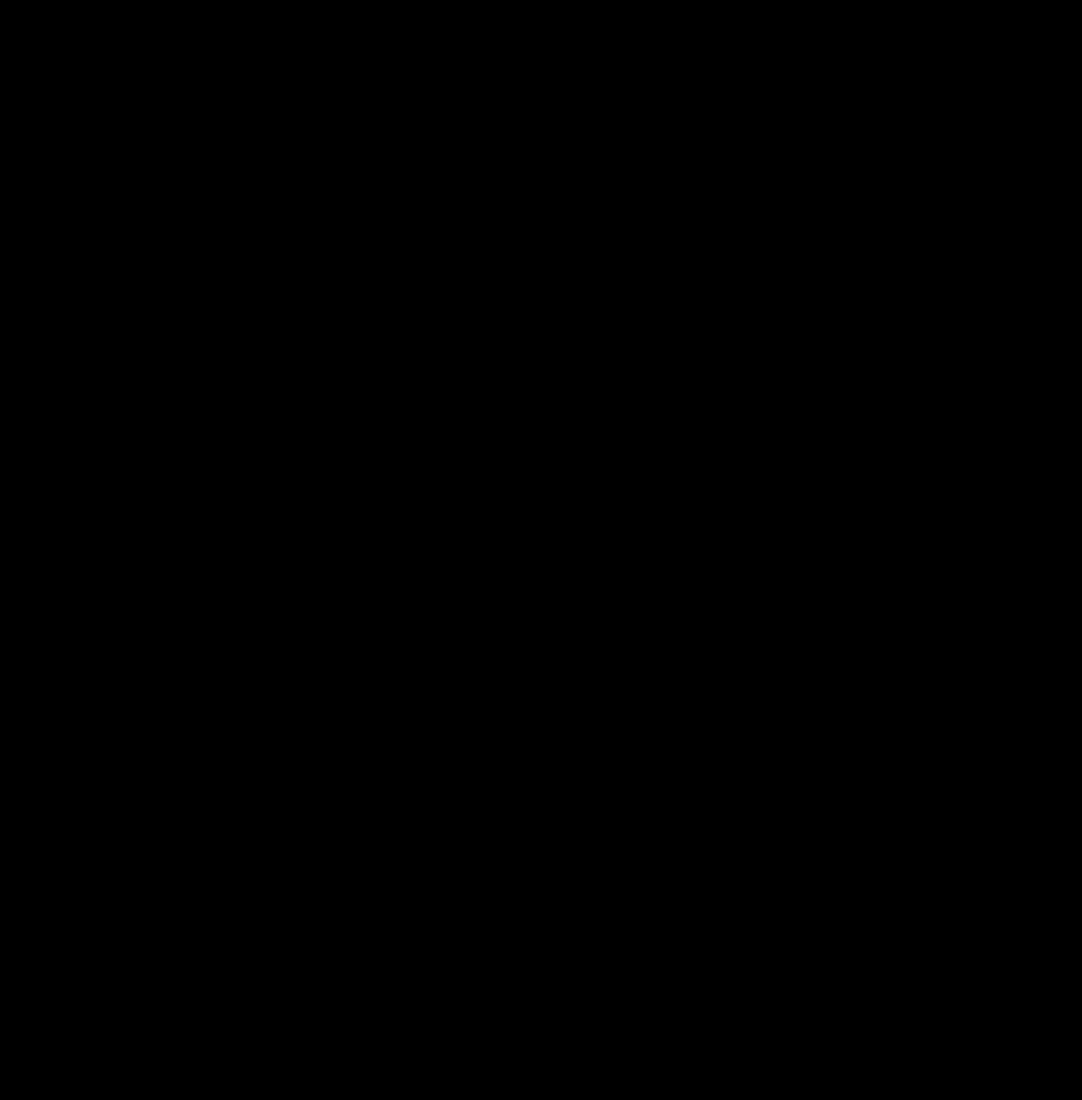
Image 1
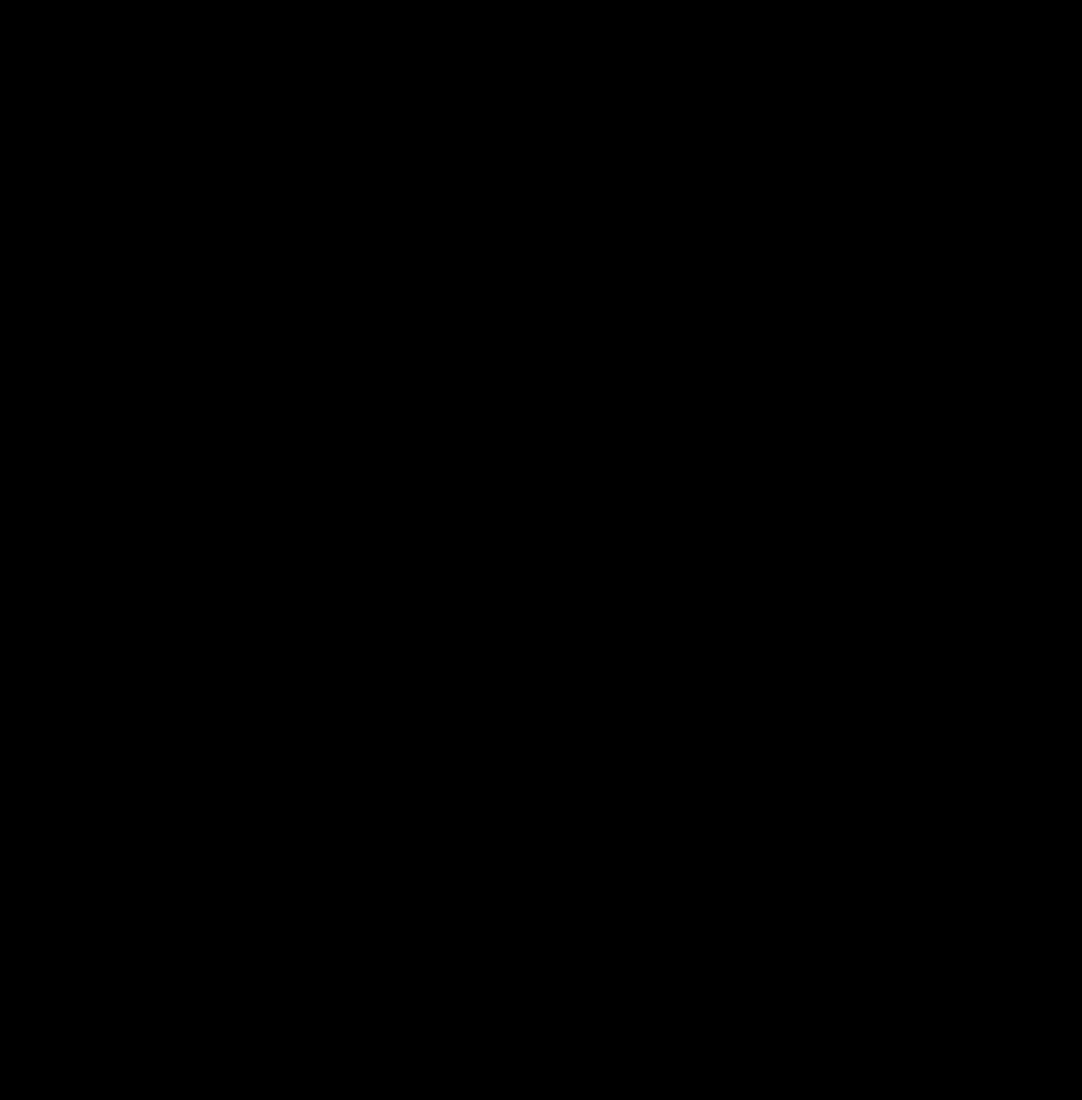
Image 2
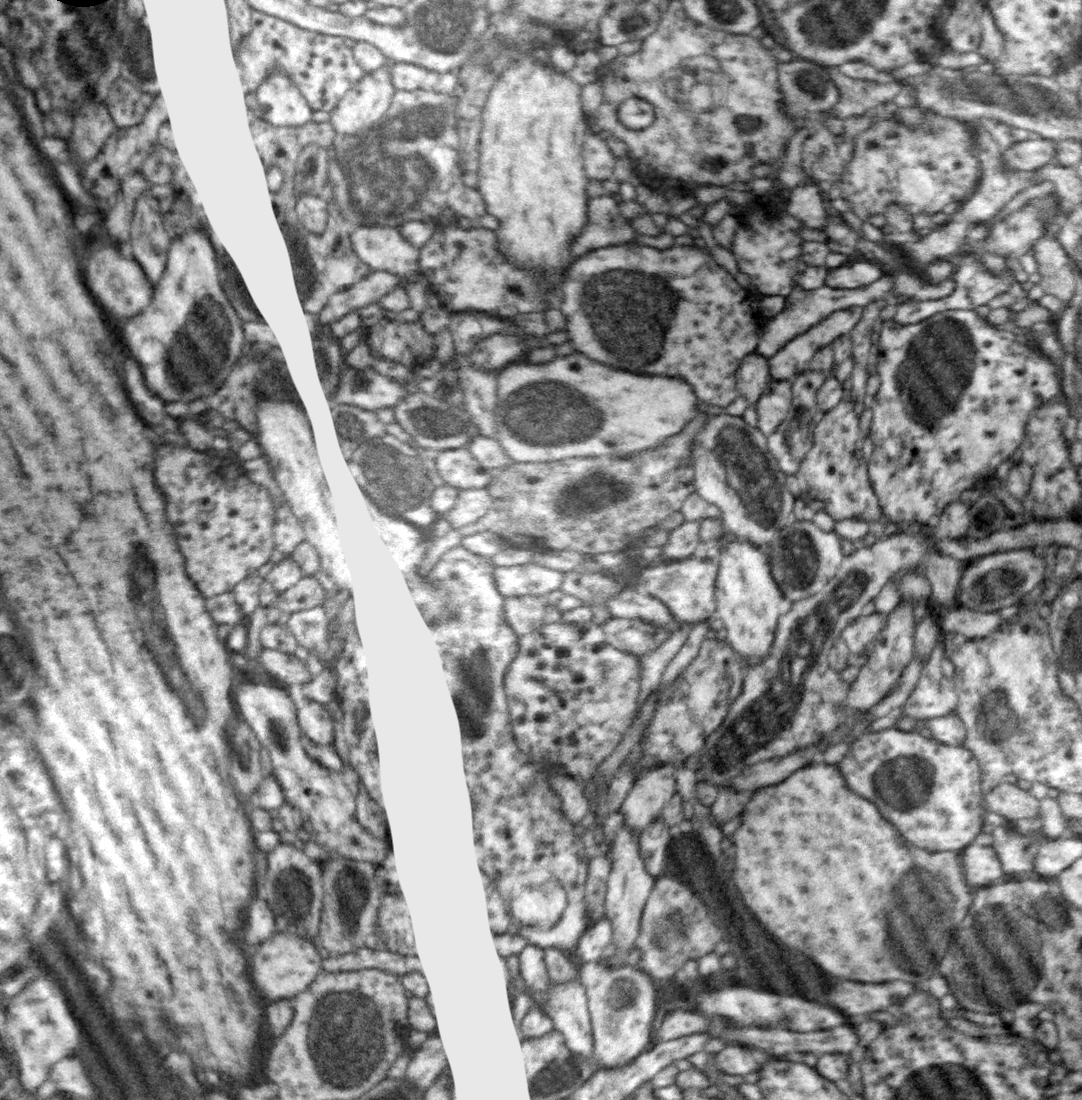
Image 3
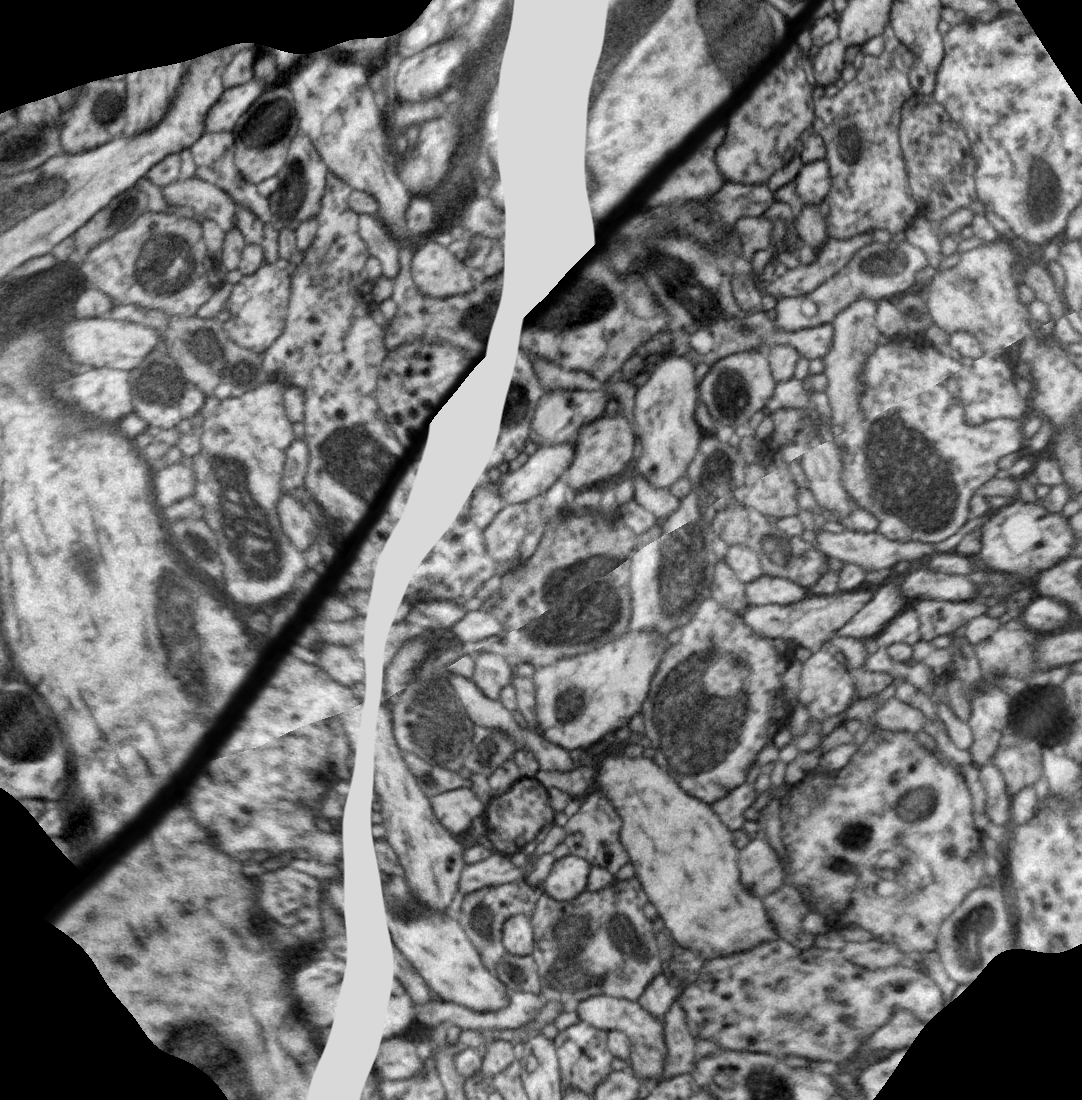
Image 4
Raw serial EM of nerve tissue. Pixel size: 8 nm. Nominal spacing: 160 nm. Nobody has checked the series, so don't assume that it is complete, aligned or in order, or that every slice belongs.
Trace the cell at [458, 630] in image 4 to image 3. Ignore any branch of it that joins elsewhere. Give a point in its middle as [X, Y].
[473, 504]

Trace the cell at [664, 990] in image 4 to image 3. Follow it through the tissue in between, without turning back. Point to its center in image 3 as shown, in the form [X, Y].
[403, 76]

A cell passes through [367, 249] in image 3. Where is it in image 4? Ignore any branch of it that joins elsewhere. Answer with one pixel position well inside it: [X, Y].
[568, 878]

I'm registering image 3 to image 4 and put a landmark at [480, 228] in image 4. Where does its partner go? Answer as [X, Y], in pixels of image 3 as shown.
[697, 832]

